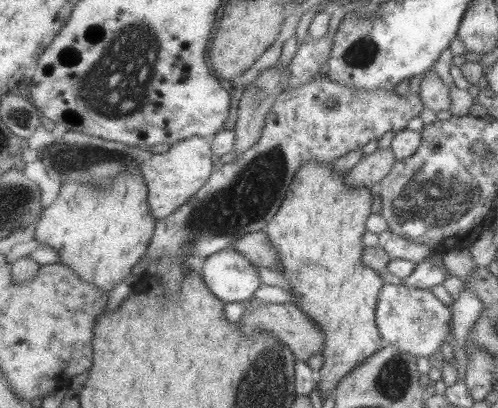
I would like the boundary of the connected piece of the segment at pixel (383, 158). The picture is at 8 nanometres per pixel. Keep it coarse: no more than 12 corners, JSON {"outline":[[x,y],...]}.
{"outline":[[390,147],[361,157],[346,172],[345,186],[371,188],[394,163]]}

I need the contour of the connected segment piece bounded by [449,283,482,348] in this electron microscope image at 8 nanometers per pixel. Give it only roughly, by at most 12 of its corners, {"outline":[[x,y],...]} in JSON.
{"outline":[[463,283],[451,305],[452,348],[464,346],[482,304]]}

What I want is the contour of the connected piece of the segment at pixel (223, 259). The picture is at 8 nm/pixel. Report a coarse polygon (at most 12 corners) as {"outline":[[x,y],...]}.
{"outline":[[225,248],[206,256],[199,273],[221,302],[250,299],[256,268]]}

